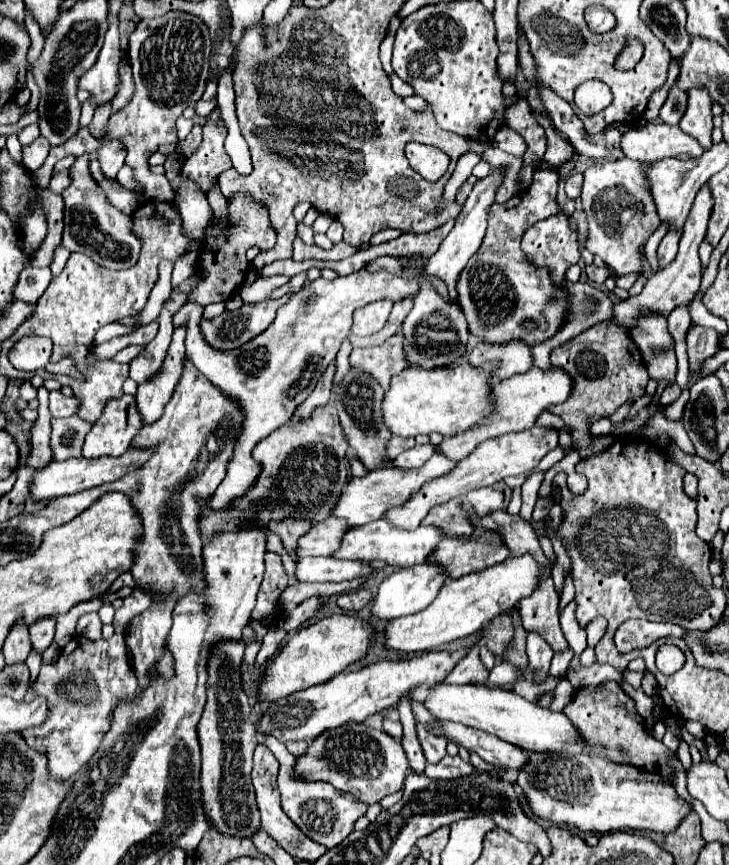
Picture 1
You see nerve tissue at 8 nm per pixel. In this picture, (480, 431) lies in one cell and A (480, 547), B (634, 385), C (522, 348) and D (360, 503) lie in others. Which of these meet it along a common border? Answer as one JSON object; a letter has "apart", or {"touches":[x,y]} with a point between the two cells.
{"A":"apart","B":{"touches":[572,385]},"C":{"touches":[515,374]},"D":{"touches":[447,455]}}

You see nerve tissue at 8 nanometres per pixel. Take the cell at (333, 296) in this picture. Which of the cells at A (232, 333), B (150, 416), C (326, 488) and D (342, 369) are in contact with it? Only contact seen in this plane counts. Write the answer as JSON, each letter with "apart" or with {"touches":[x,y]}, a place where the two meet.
{"A":{"touches":[248,339]},"B":{"touches":[185,338]},"C":{"touches":[256,475]},"D":{"touches":[339,348]}}

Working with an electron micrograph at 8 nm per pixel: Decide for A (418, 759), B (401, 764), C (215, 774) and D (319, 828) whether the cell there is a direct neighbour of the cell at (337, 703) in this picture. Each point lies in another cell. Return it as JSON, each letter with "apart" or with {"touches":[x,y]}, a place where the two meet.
{"A":{"touches":[402,698]},"B":{"touches":[335,727]},"C":{"touches":[257,730]},"D":{"touches":[274,736]}}

